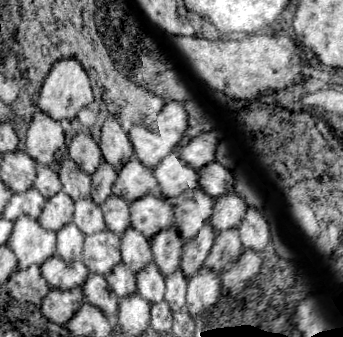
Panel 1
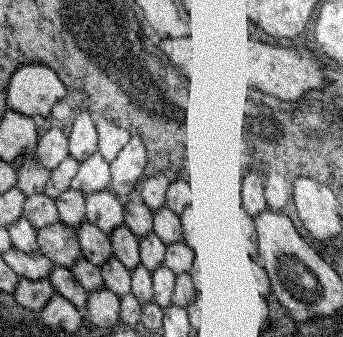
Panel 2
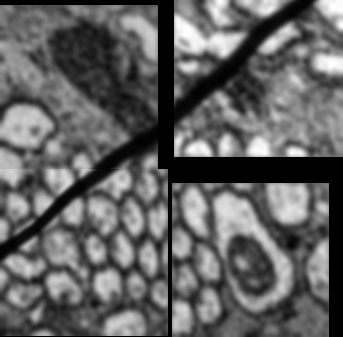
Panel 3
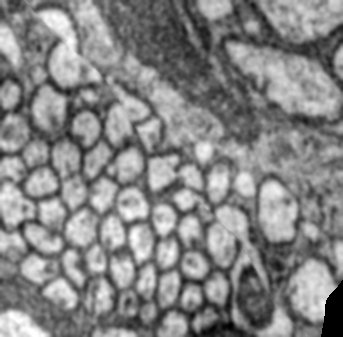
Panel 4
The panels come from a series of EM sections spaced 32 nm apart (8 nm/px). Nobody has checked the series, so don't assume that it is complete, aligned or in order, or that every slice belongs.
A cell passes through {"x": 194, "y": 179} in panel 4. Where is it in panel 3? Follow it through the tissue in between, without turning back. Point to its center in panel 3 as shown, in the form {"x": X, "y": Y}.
{"x": 200, "y": 151}

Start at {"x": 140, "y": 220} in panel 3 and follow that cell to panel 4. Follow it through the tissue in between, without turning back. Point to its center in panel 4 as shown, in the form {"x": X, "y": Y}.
{"x": 141, "y": 239}

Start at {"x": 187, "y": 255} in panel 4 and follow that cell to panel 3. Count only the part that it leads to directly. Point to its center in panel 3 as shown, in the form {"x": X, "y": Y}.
{"x": 177, "y": 242}

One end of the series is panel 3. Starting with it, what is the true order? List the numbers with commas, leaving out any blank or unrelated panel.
3, 2, 1, 4

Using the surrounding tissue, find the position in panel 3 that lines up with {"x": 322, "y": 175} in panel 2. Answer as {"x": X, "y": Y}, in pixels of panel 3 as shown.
{"x": 312, "y": 139}

